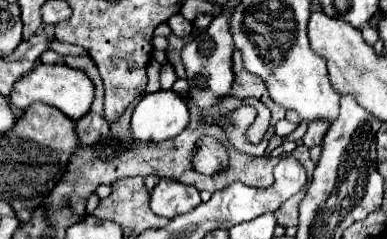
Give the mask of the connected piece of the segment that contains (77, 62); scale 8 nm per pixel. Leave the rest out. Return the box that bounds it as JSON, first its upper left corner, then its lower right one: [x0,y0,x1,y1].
[66,56,102,84]

